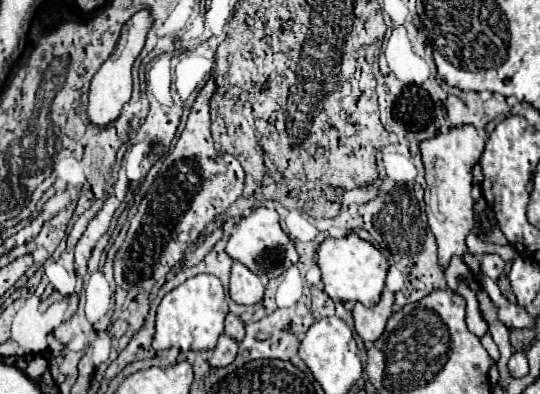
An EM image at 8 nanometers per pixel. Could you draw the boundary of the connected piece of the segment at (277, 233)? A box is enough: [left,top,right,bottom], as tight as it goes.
[226,208,298,278]

